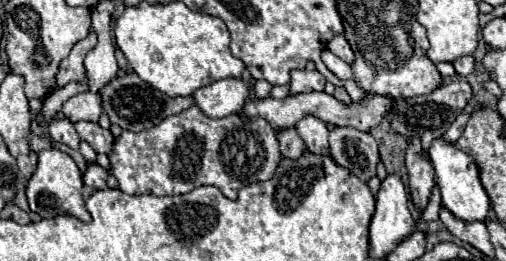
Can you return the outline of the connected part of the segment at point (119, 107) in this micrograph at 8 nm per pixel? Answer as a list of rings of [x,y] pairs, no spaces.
[[[130,72],[126,76],[122,76],[122,78],[116,76],[114,80],[110,80],[100,90],[100,96],[102,96],[102,108],[110,116],[110,122],[118,124],[120,128],[132,130],[132,132],[140,132],[144,128],[150,128],[150,126],[162,122],[164,118],[168,118],[172,114],[180,114],[182,110],[188,110],[190,106],[194,106],[194,98],[192,96],[186,96],[186,98],[164,96],[160,90],[156,90],[150,84],[142,82],[136,76],[136,72]]]

